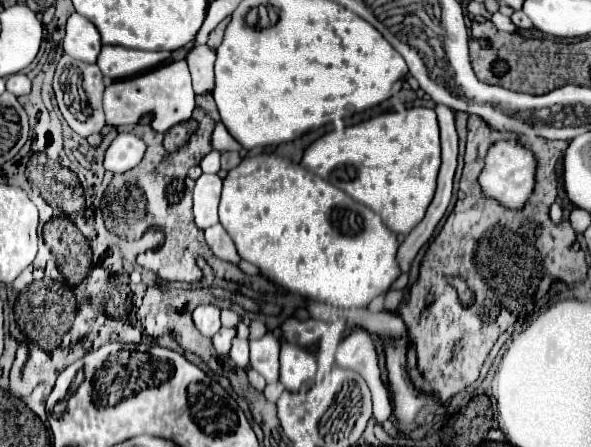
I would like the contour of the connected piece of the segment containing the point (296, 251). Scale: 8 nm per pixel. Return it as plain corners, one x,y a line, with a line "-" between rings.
258,154
252,158
244,158
236,168
232,168
224,180
224,190
222,190
222,200
220,200
220,224
228,230
228,234
232,236
240,258
248,260
250,264
258,266
268,278
272,278
276,284
284,286
284,288
296,288
298,294
314,298
318,302
336,306
336,308
366,308
376,296
388,292
392,288
392,284
400,278
400,264
396,264
396,248
400,246
398,236
392,234
388,230
388,226
380,220
380,216
376,212
372,212
370,208
366,208
360,202
354,202
350,196
346,196
342,190
338,190
336,186
320,180
318,176
314,176
312,172
304,170
298,164
290,164
288,160
274,156
274,154

